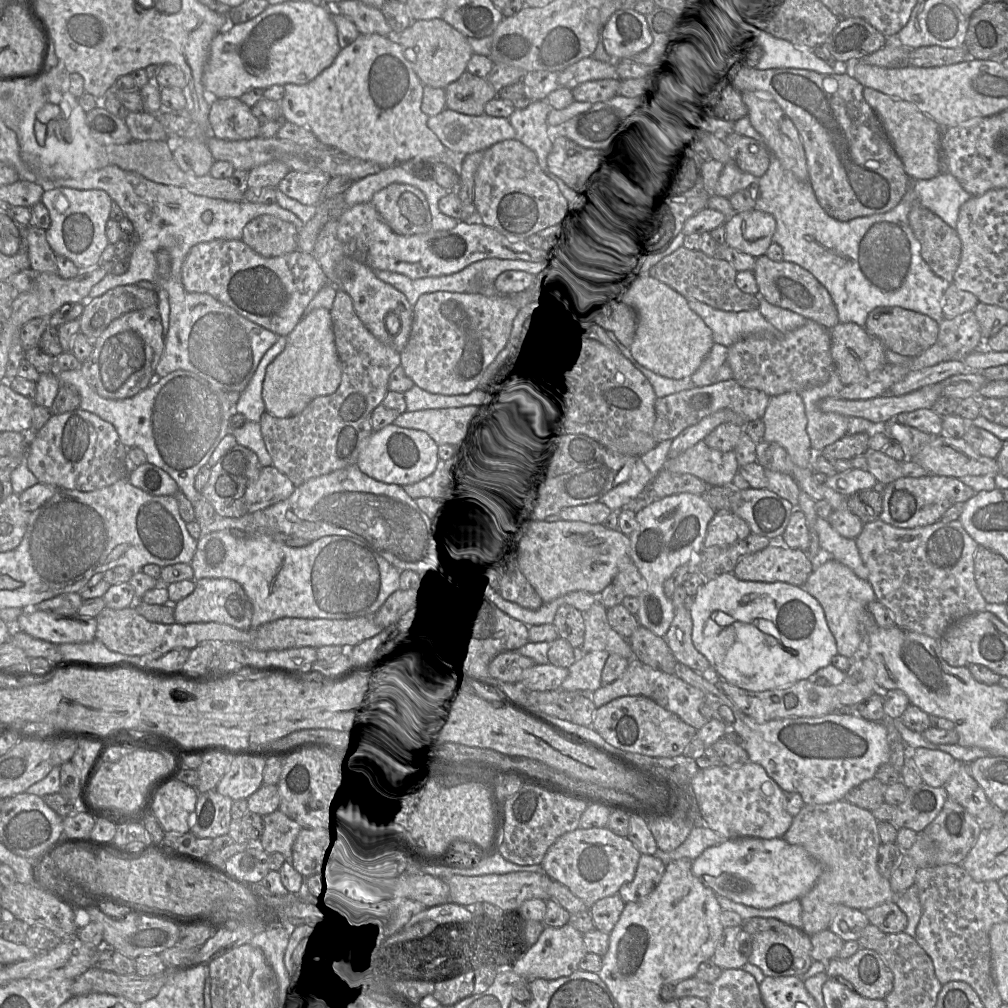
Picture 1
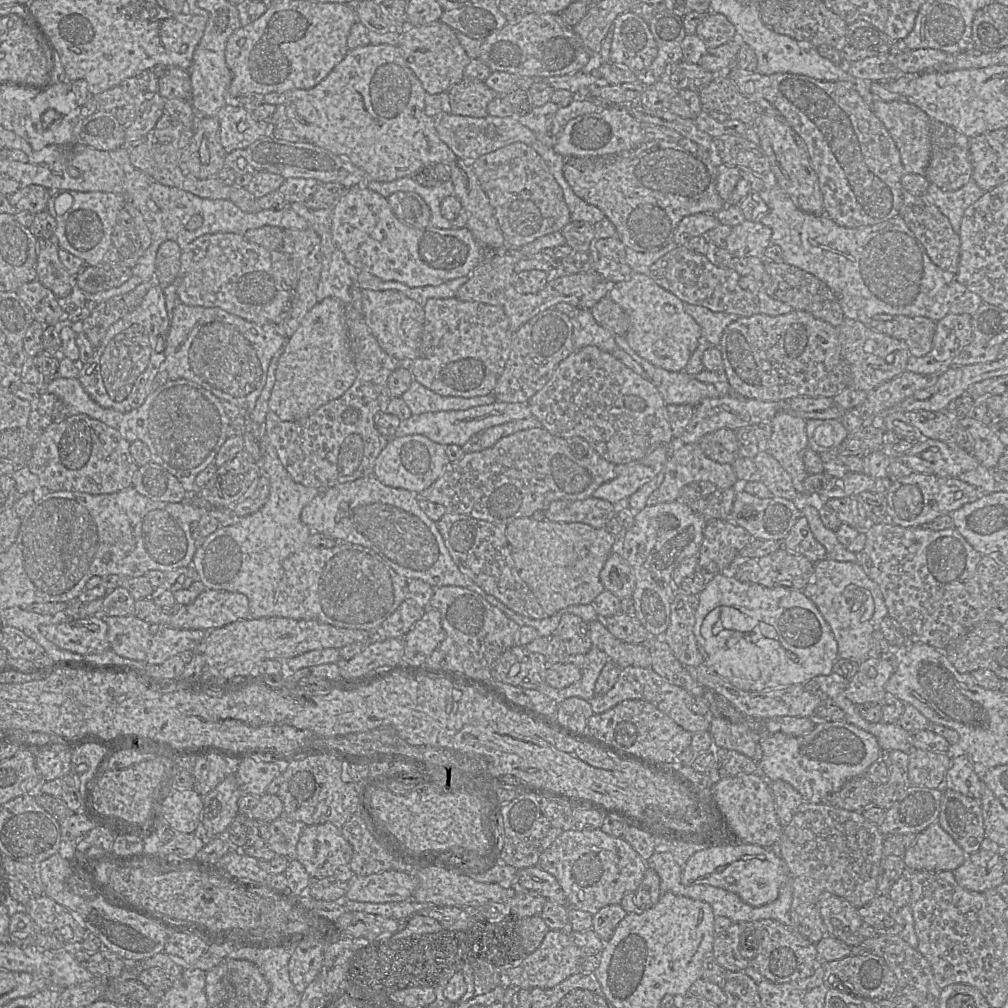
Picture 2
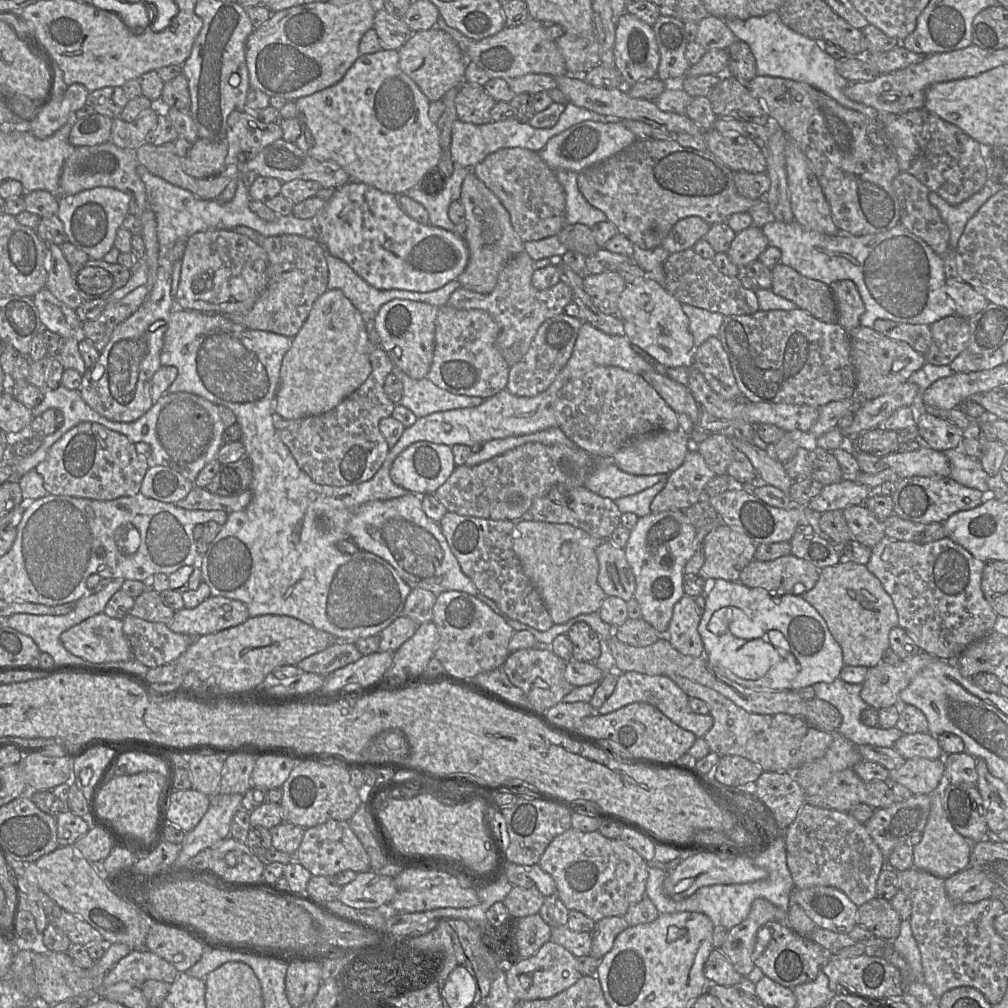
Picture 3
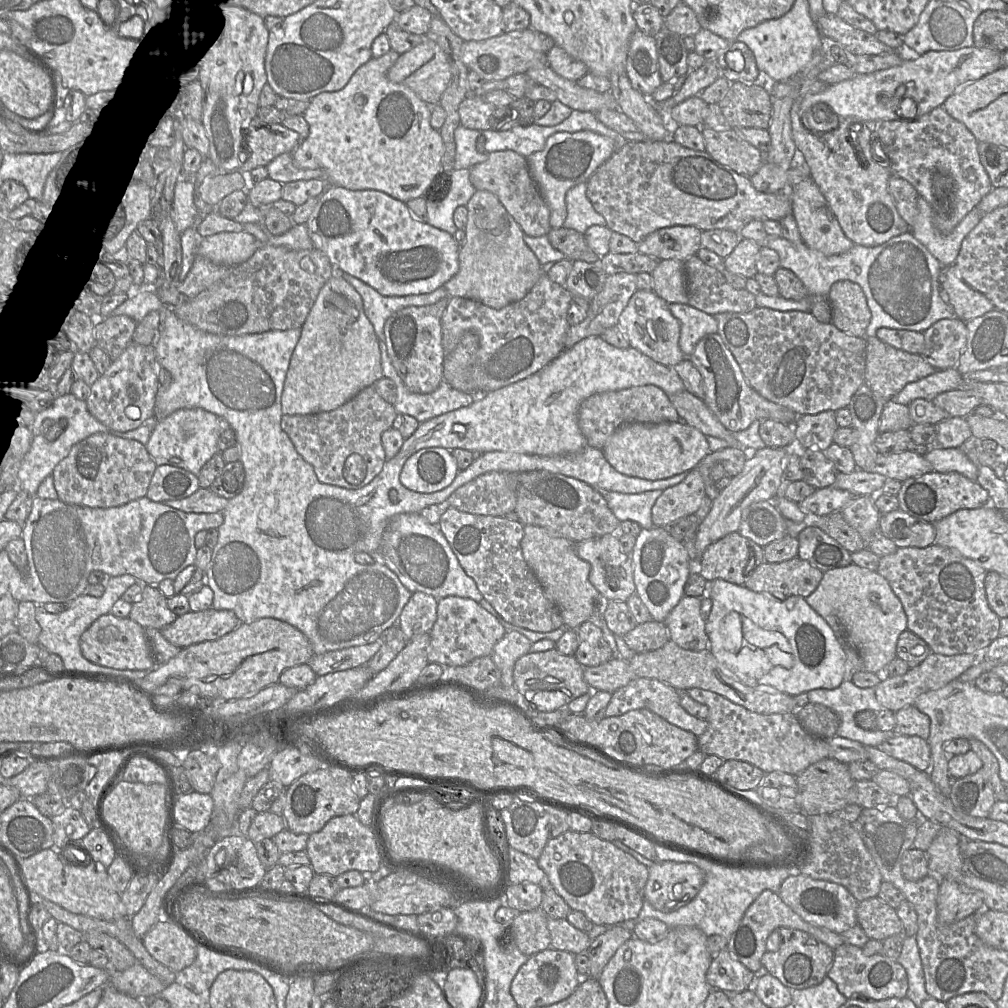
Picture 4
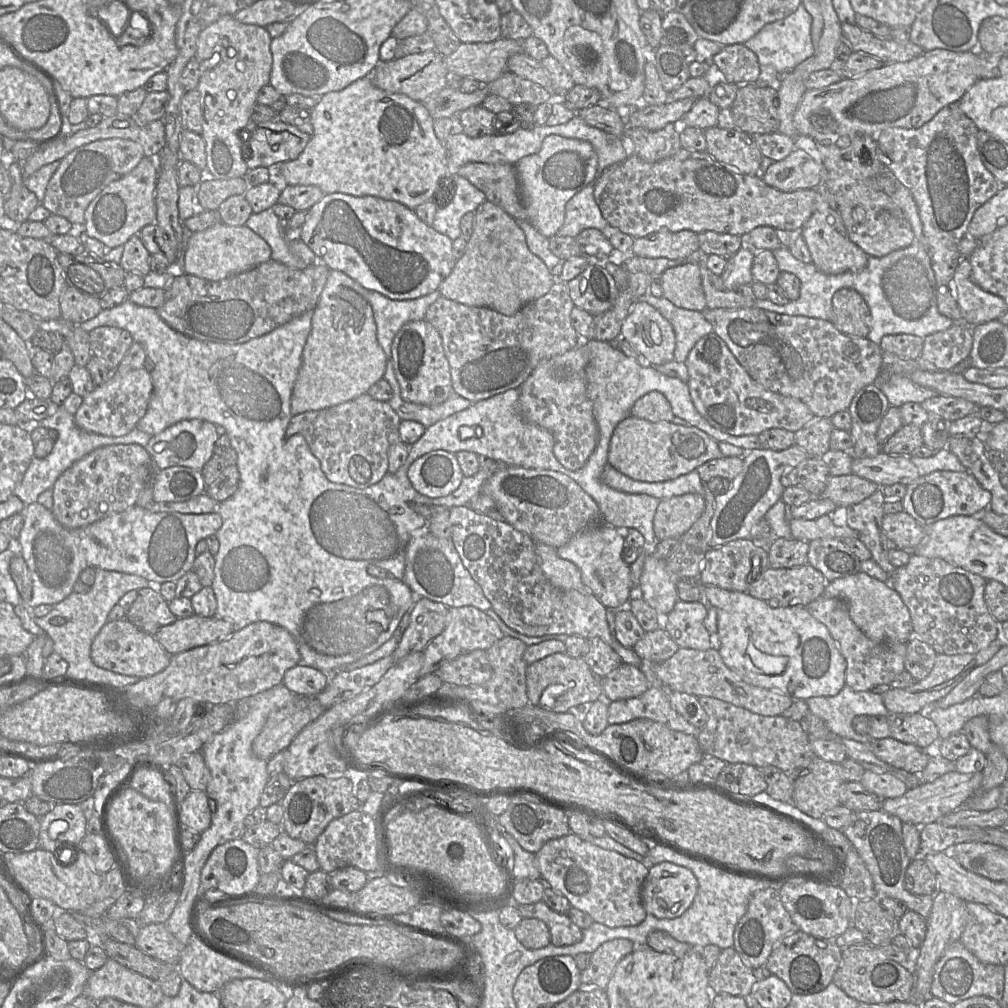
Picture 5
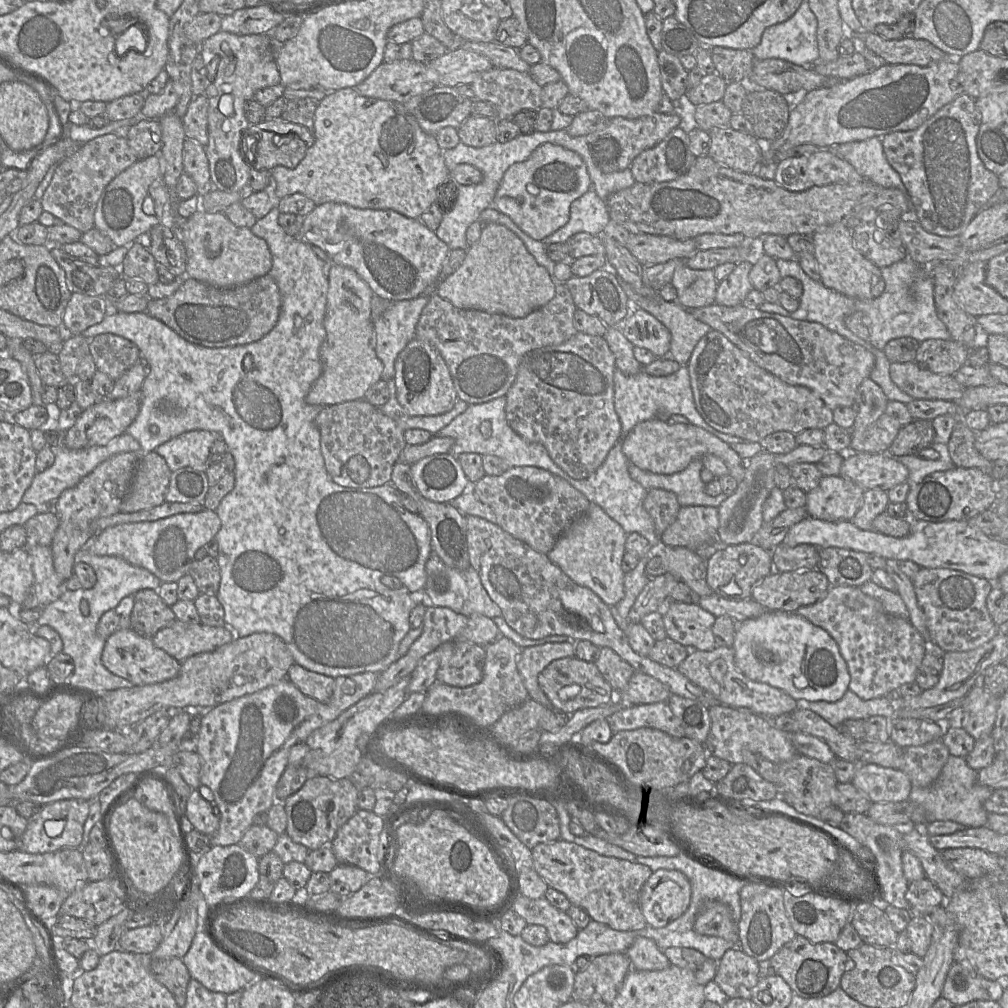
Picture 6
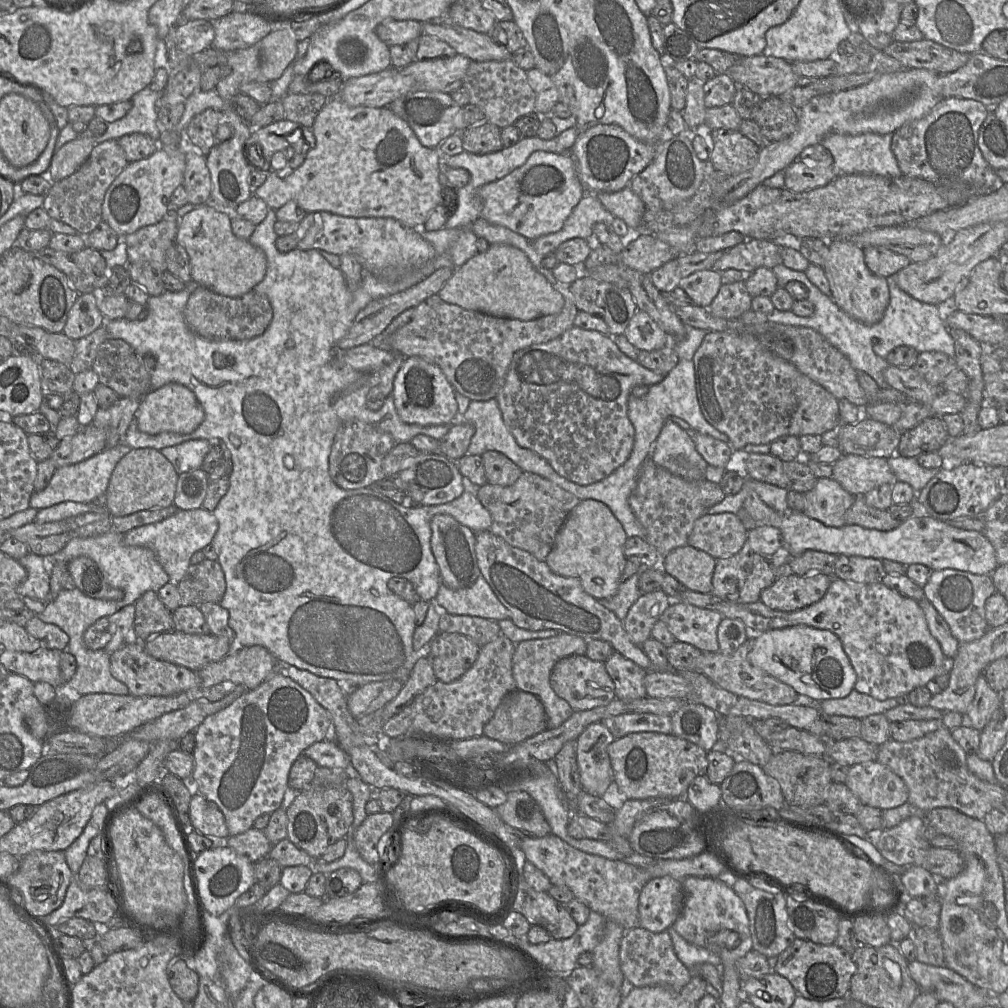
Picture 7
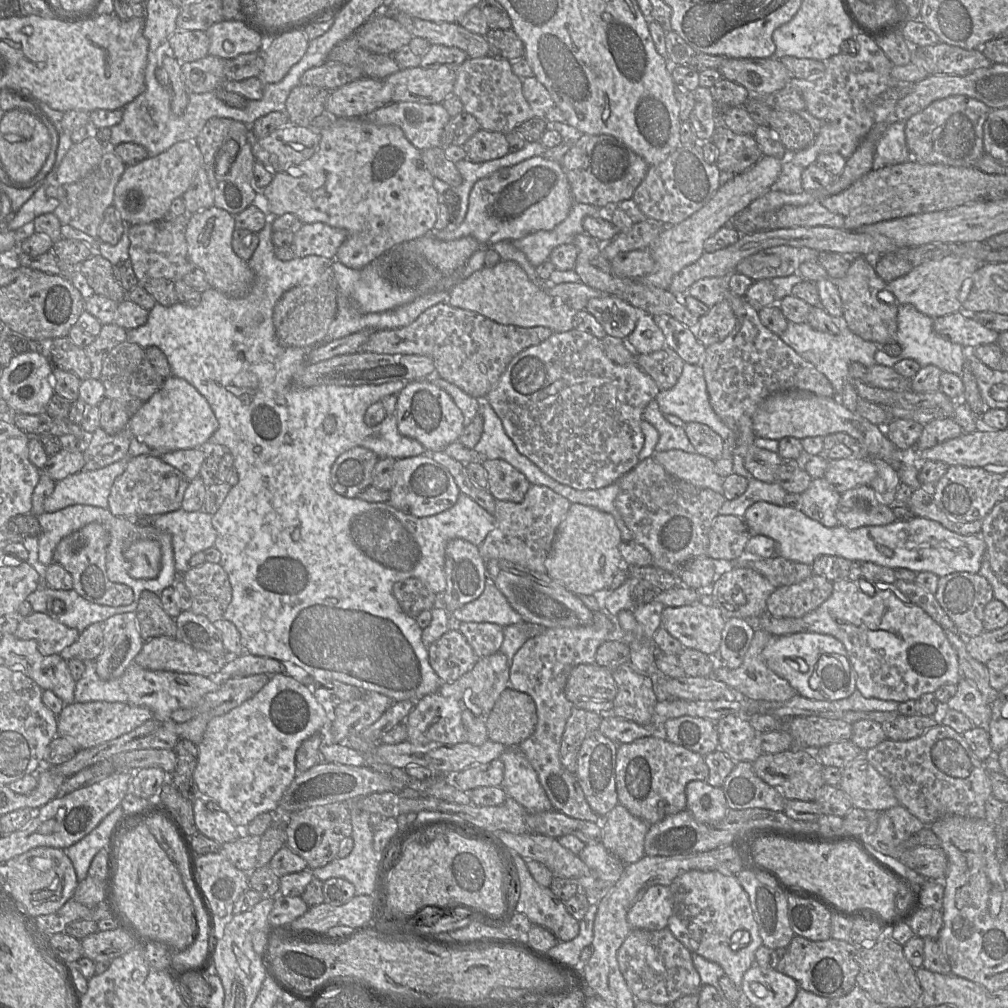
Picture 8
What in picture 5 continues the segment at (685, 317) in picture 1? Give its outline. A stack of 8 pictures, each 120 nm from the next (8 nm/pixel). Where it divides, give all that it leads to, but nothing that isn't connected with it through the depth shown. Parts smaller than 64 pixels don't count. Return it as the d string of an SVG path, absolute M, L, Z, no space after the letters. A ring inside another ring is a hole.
M637 301L624 320L620 337L630 343L652 366L674 360L675 332L653 306Z

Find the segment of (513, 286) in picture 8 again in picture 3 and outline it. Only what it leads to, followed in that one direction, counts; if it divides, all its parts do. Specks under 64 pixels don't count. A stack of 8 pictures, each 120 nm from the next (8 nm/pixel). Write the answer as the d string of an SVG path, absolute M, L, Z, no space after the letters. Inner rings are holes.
M469 171L462 183L459 201L465 209L467 230L464 240L468 246L469 260L456 279L461 287L486 294L494 289L498 275L506 263L525 250L524 242L515 232L510 215L501 201L472 171Z

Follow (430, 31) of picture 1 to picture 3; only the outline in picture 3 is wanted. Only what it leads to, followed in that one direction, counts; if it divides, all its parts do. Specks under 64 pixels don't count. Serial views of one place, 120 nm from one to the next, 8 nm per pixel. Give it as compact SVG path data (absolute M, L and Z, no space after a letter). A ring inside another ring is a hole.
M438 27L417 31L399 50L399 68L420 88L428 100L442 100L444 94L465 82L466 55L456 41Z

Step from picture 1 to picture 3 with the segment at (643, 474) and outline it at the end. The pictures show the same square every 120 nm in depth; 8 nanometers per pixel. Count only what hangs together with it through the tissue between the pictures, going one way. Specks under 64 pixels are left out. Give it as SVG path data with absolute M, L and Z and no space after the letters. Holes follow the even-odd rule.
M594 457L593 469L585 480L584 486L602 497L617 500L637 494L661 480L667 480L667 474L633 475L618 468L611 459Z

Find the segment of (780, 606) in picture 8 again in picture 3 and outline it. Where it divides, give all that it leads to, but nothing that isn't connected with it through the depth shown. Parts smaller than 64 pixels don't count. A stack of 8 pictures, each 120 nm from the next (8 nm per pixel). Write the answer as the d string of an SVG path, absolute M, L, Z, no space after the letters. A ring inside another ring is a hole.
M793 554L769 561L751 561L740 573L739 582L774 594L804 596L817 584L820 569Z

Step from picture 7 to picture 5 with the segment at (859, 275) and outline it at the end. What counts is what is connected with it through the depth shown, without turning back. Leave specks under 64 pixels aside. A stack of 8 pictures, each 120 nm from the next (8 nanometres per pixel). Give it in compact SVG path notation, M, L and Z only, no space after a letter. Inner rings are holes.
M835 209L816 210L800 229L800 234L807 244L813 264L825 274L856 272L867 265L869 256L850 240L841 215Z

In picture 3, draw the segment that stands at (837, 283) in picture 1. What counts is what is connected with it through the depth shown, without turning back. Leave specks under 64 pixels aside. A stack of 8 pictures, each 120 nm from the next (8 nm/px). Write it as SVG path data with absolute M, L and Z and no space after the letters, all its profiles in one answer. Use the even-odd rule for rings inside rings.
M988 181L979 192L958 205L950 205L936 192L929 192L930 203L938 209L950 231L946 258L937 255L929 245L901 223L886 232L863 236L844 232L827 235L807 230L795 220L790 223L775 220L760 229L769 246L777 247L781 251L781 264L828 286L836 281L851 280L865 306L865 312L860 318L861 326L872 328L877 319L930 326L955 314L955 308L946 292L946 278L950 272L947 263L951 266L952 254L969 219L996 191L996 185Z

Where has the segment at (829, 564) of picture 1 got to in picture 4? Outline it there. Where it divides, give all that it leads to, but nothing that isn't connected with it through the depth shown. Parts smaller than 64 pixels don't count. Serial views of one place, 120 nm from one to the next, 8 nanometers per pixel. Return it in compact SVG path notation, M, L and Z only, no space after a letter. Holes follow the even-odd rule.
M853 563L823 572L820 584L805 600L832 627L843 649L844 645L850 645L858 652L863 662L863 671L881 674L885 666L896 657L897 640L907 629L907 617L901 601L887 580L877 572Z

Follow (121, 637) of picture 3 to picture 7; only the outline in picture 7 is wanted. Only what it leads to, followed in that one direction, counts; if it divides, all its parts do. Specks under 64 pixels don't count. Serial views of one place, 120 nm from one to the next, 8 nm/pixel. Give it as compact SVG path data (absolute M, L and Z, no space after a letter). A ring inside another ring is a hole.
M140 641L110 654L110 671L115 679L128 687L129 694L136 697L173 696L194 688L199 683L197 672L150 656Z

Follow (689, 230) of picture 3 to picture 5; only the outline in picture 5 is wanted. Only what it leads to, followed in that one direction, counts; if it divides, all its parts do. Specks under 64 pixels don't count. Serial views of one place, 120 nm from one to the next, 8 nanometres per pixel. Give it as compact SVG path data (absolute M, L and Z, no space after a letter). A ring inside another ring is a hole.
M660 229L644 237L634 238L632 253L645 258L680 259L699 249L697 233L691 230L671 232Z

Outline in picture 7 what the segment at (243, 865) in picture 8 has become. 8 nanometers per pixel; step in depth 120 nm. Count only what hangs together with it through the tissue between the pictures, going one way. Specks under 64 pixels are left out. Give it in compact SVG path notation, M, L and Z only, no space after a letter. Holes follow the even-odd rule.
M254 827L244 833L229 836L226 845L252 863L267 857L272 847L264 832Z

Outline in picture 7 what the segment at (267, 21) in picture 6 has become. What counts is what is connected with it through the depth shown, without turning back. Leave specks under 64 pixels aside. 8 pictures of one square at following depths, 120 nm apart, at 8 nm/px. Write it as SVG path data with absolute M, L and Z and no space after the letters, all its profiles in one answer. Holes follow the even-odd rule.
M234 11L213 21L213 27L215 35L212 47L221 52L230 52L258 45L265 36L274 30L274 26L251 12Z

